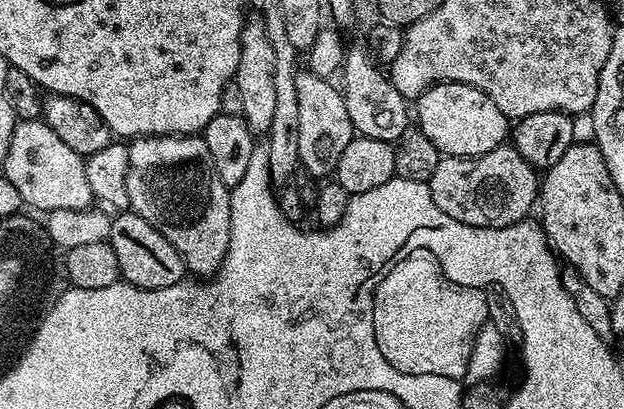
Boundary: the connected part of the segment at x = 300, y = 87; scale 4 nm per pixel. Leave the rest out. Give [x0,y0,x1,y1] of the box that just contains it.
[295,70,357,178]

